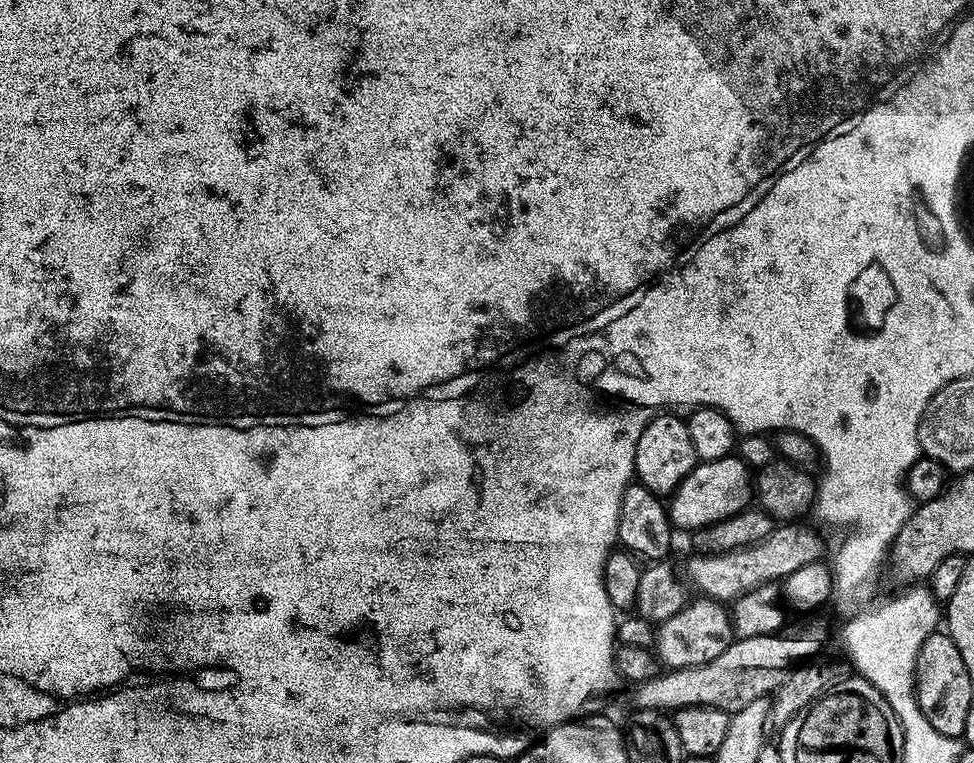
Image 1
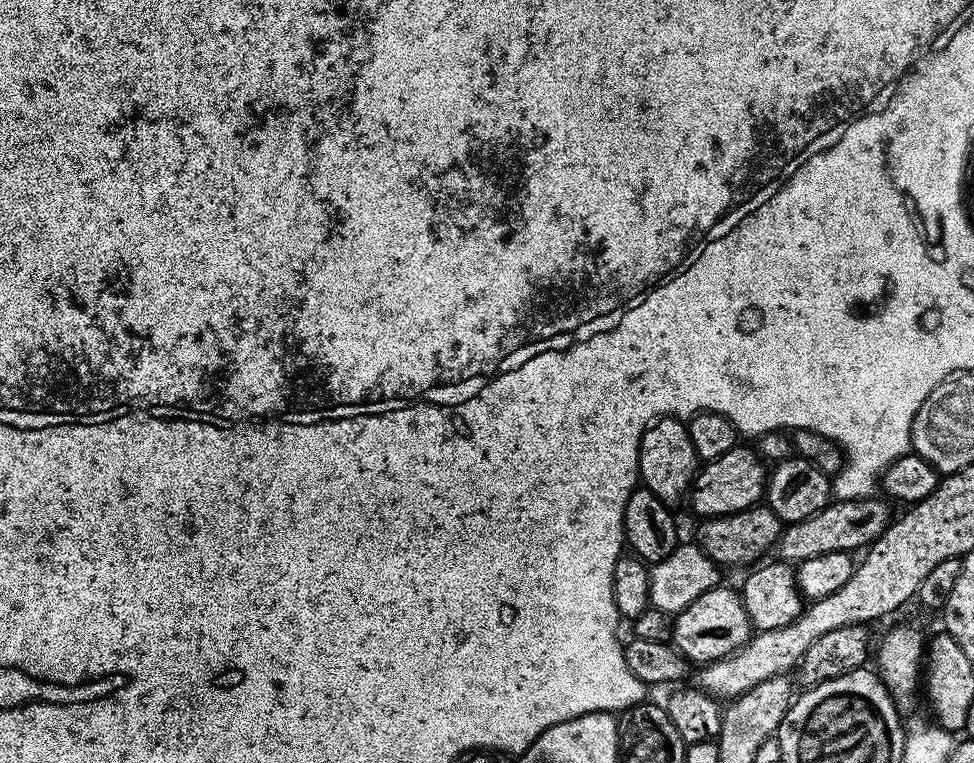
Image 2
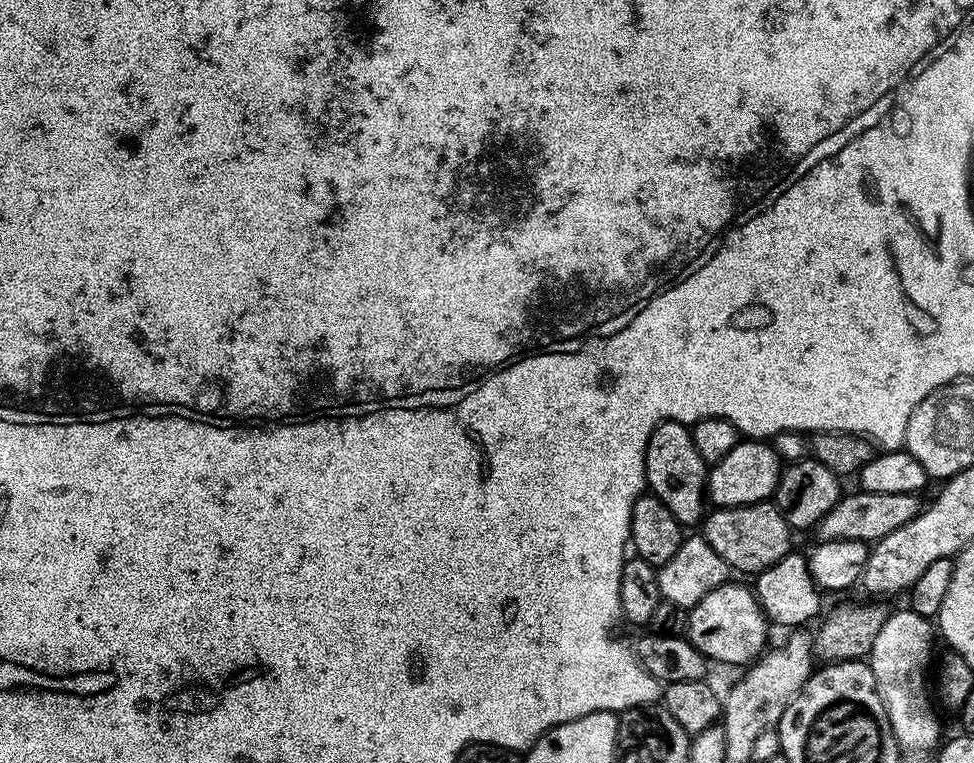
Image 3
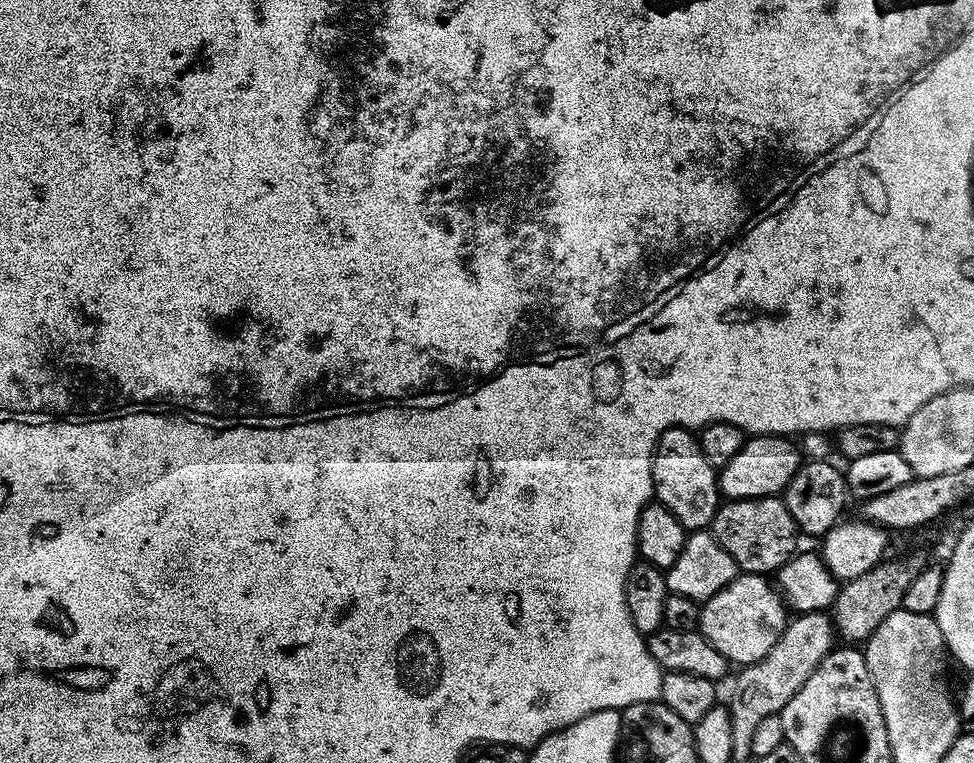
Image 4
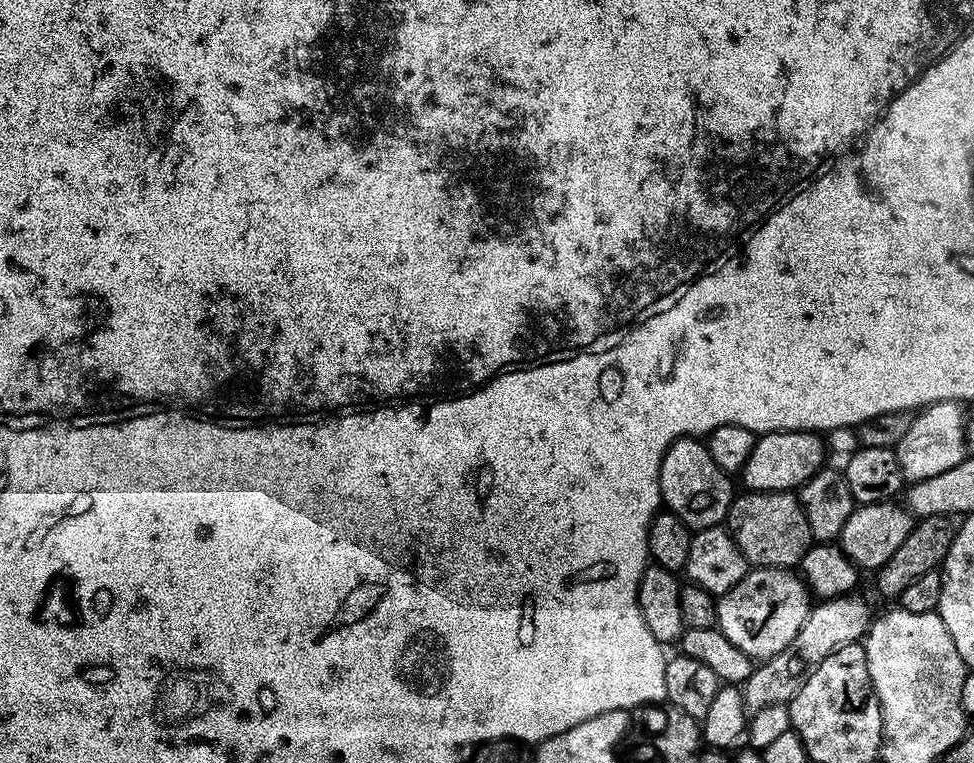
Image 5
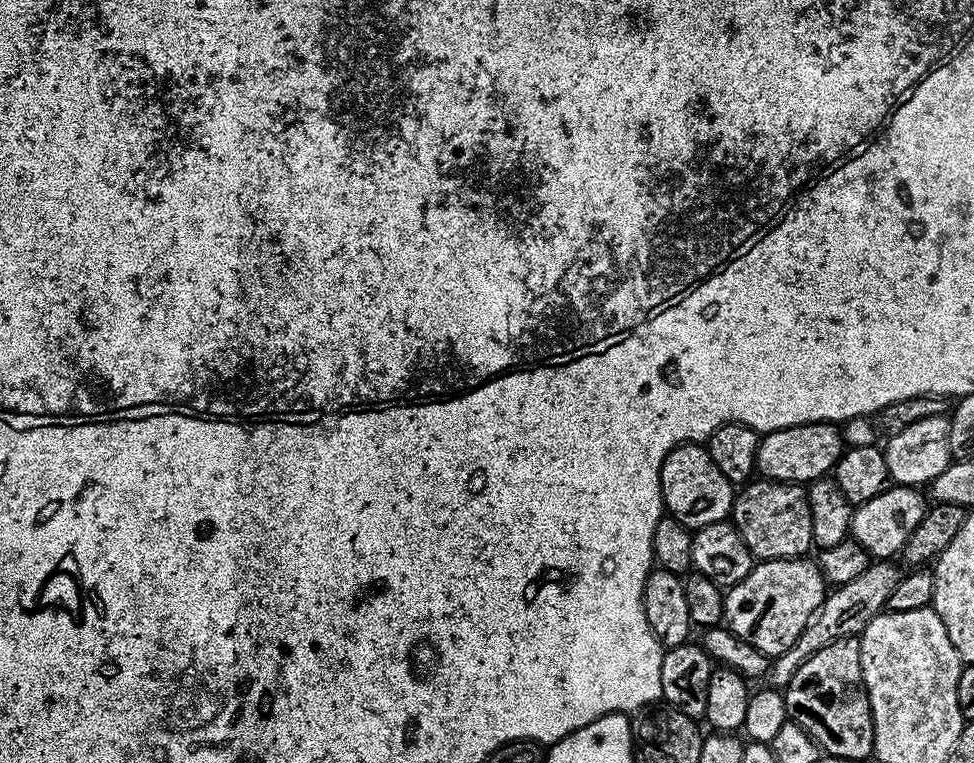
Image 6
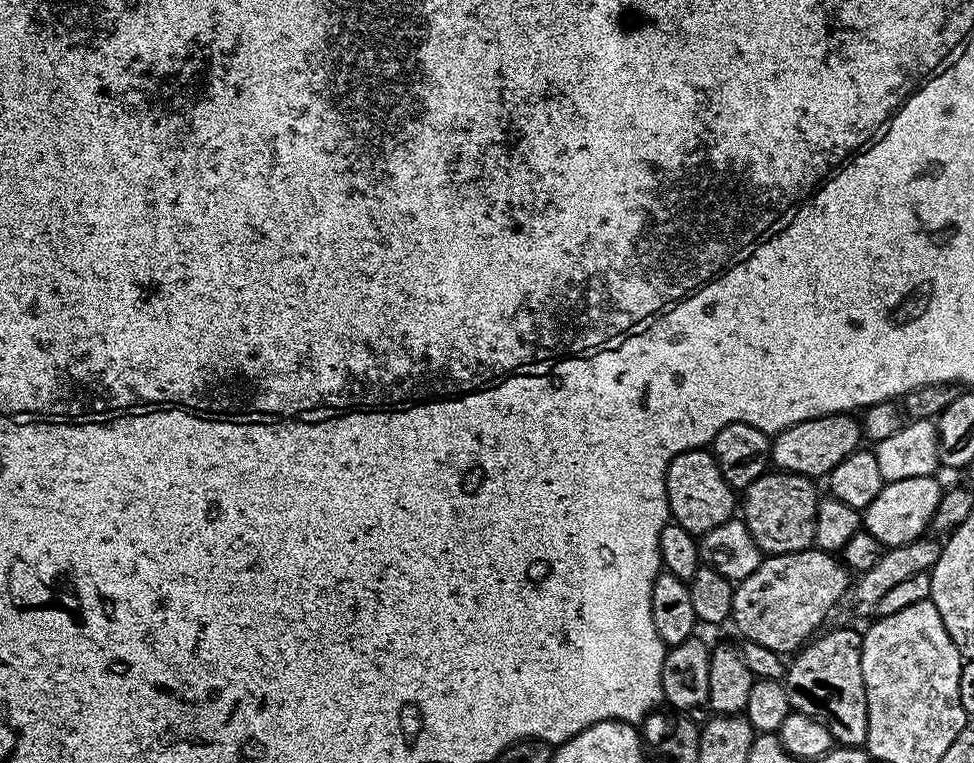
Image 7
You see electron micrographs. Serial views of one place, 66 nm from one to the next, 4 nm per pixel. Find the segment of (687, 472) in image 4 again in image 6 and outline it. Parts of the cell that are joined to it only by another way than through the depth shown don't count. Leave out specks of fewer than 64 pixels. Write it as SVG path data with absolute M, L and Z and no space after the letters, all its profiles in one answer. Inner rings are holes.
M703 443L679 444L670 450L670 454L666 454L666 462L662 462L660 485L667 515L682 522L690 530L710 526L710 522L726 520L732 515L734 486L726 474L718 470L714 458L710 458Z

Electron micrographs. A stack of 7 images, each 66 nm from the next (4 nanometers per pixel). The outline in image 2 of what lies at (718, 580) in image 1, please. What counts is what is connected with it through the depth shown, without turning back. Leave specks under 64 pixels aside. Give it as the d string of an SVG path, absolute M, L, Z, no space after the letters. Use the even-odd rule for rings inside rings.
M869 498L866 500L841 500L833 502L827 508L823 508L818 514L806 518L802 522L794 522L787 525L781 531L780 543L778 545L779 559L784 562L791 562L798 566L803 560L818 558L818 554L830 554L831 552L855 553L855 548L859 550L867 549L869 544L873 544L894 519L894 512L888 509L889 501L884 498Z

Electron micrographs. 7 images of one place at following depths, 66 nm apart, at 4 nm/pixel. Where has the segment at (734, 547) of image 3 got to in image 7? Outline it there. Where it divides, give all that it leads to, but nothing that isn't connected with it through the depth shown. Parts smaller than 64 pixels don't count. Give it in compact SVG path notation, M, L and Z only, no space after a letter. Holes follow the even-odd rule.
M769 470L762 473L750 486L743 489L742 519L746 530L750 530L750 538L754 538L761 553L777 556L801 552L815 545L814 522L816 521L817 481L810 476Z

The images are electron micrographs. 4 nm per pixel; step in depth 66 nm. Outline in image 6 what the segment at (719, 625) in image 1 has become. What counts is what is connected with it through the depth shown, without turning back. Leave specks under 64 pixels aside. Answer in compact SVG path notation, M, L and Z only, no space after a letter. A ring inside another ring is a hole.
M808 558L794 560L761 560L738 582L733 588L727 589L724 594L724 618L723 623L728 631L733 632L742 642L750 642L762 654L769 658L781 656L802 634L808 621L815 616L822 606L826 595L826 581L820 572L819 563L808 561Z

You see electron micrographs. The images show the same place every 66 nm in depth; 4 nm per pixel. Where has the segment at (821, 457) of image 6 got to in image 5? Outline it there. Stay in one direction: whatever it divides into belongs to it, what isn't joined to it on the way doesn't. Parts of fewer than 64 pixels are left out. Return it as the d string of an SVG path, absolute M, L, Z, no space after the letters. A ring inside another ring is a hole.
M766 432L757 439L743 471L745 489L754 492L791 492L825 467L826 444L815 432Z

